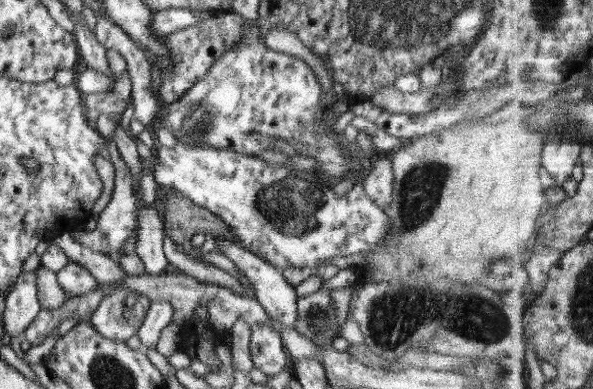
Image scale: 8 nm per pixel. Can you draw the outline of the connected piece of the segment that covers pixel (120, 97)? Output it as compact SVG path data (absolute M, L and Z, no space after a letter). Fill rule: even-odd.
M119 78L119 82L115 82L111 92L83 95L83 104L87 111L99 110L100 113L107 114L109 118L115 118L117 111L123 114L126 110L131 91L129 86Z

